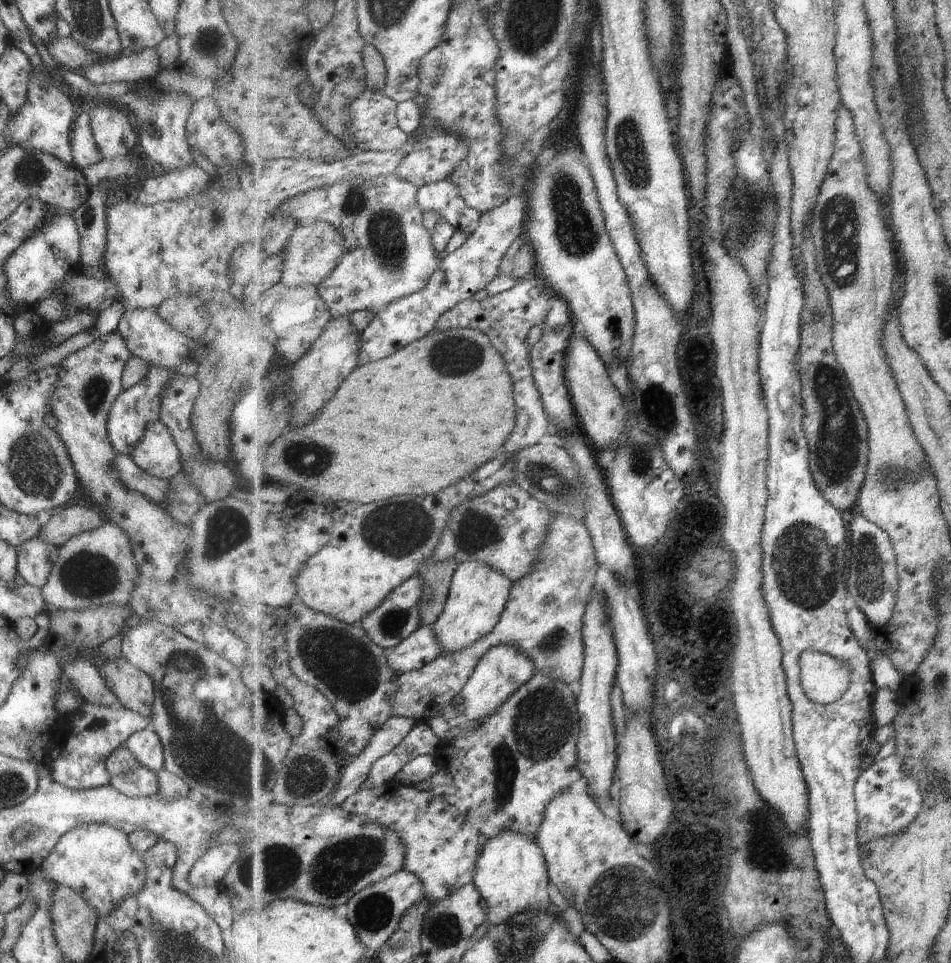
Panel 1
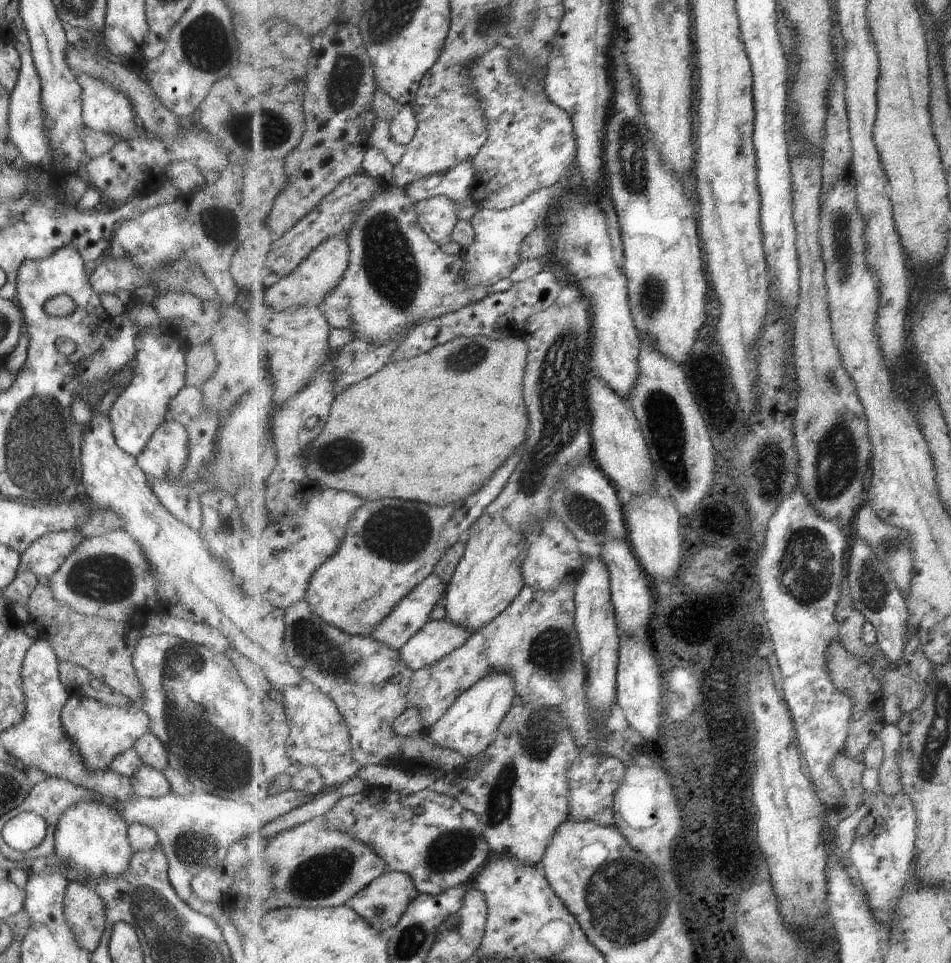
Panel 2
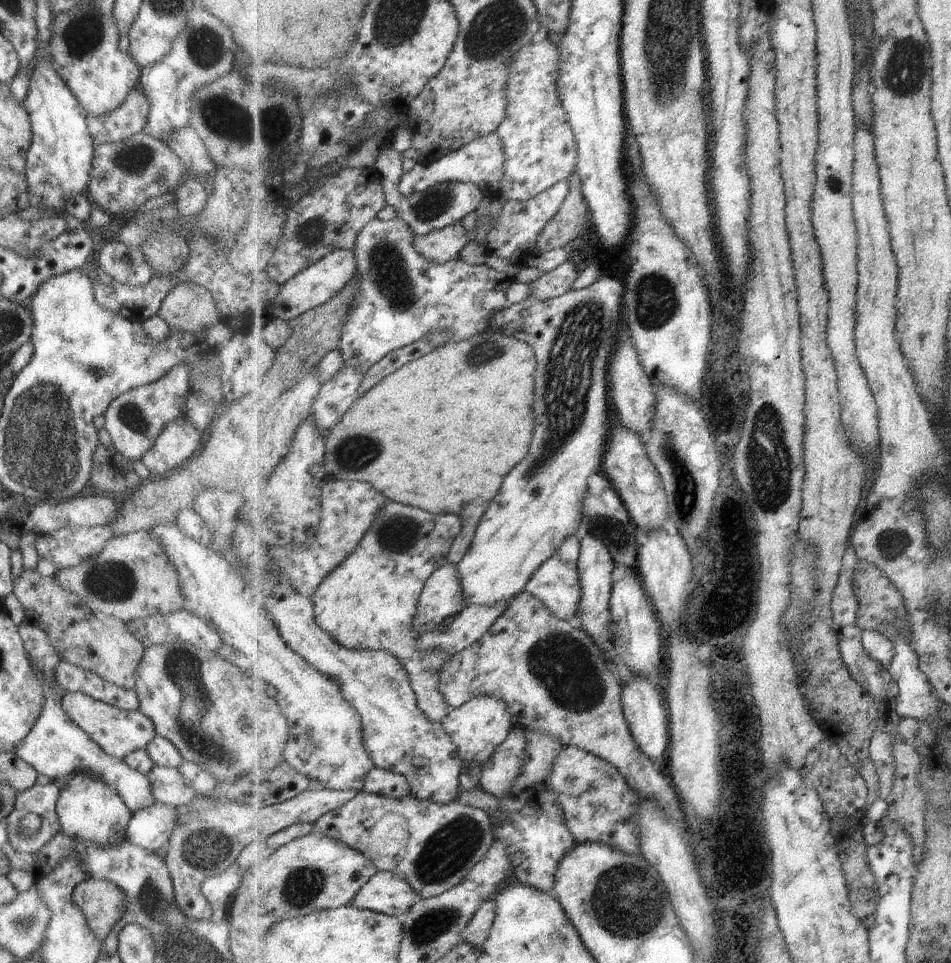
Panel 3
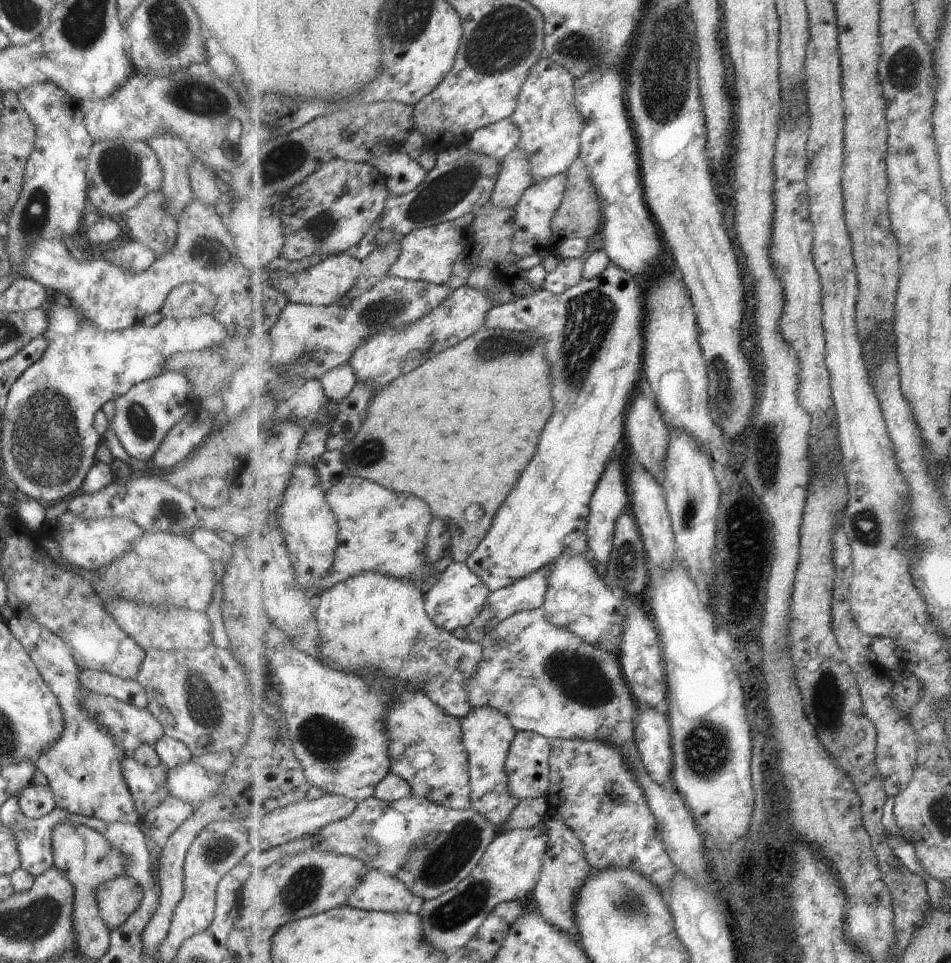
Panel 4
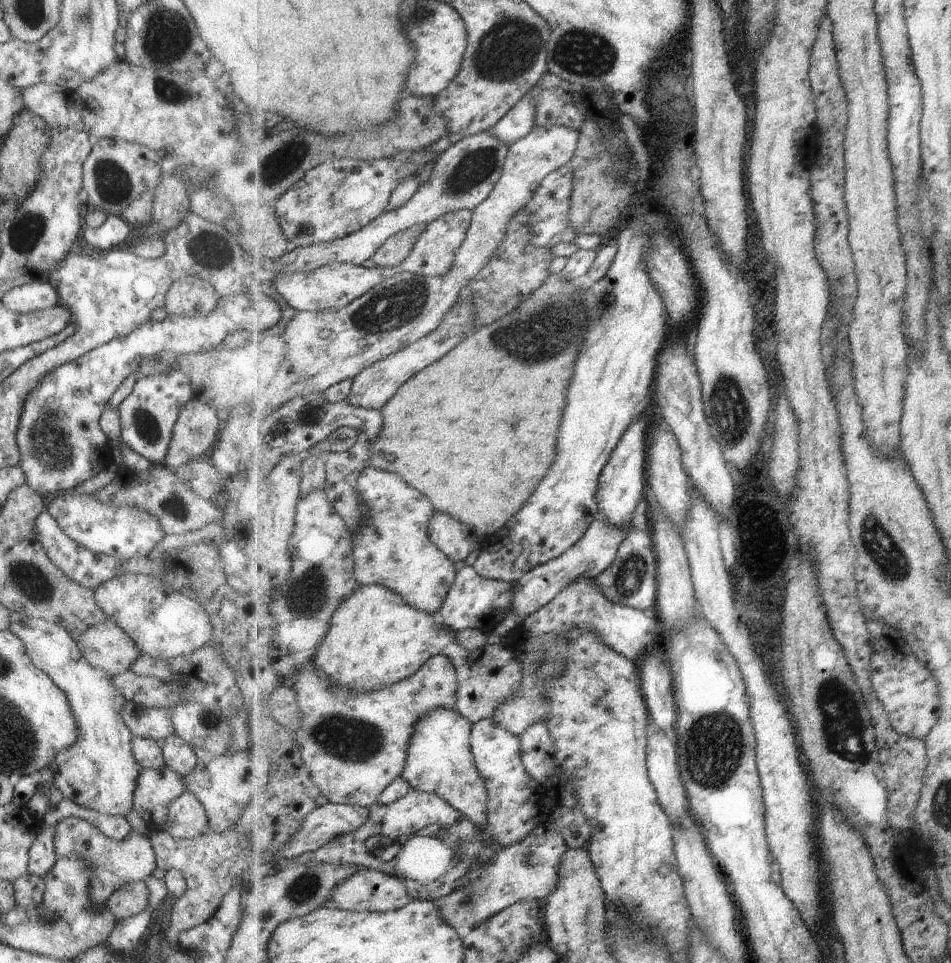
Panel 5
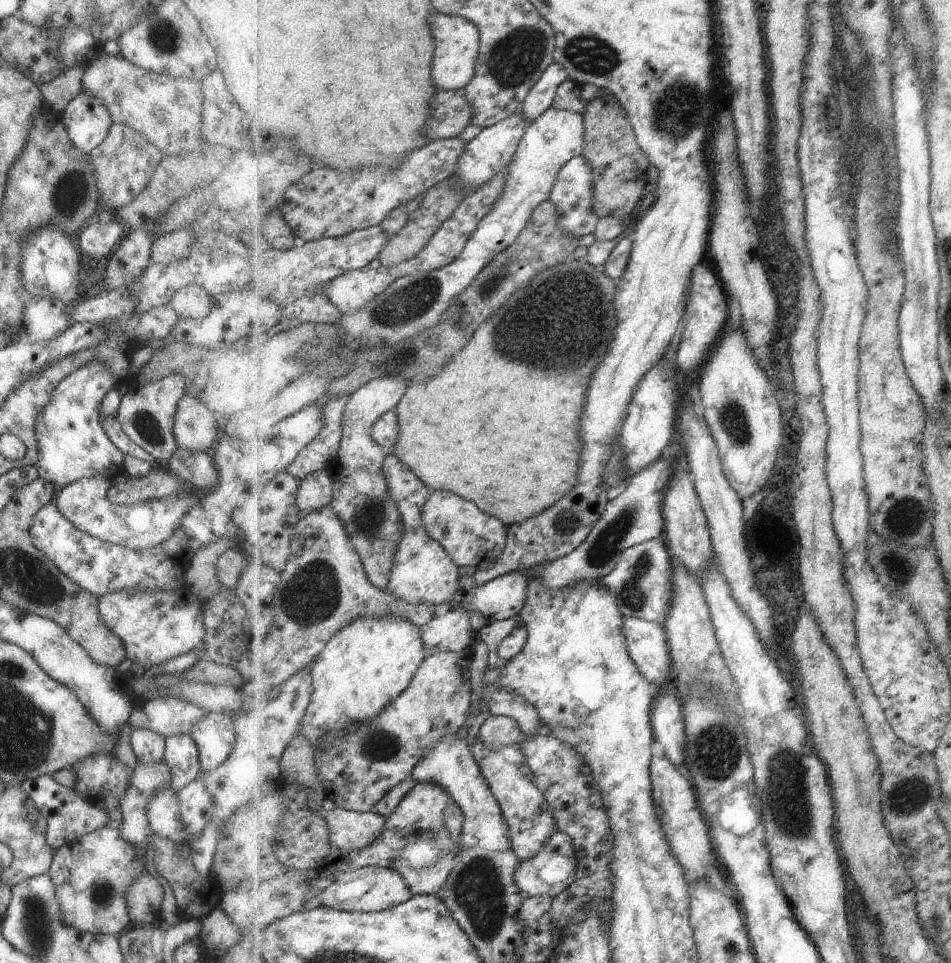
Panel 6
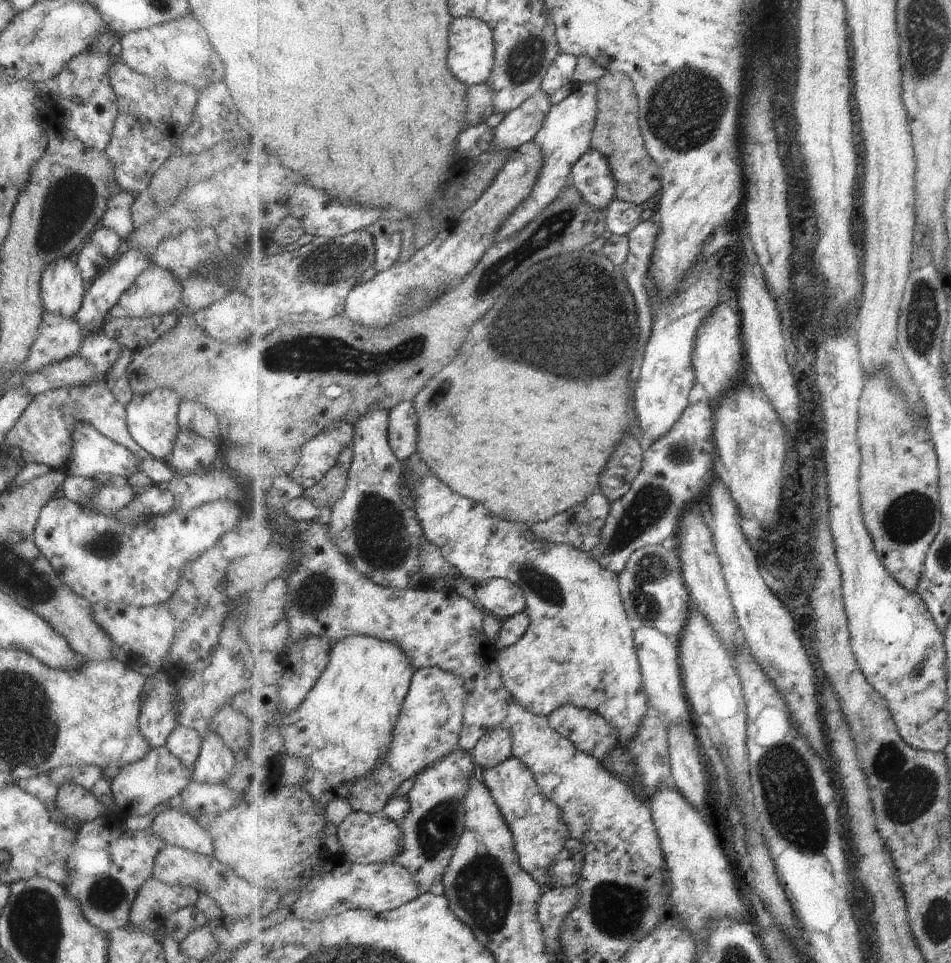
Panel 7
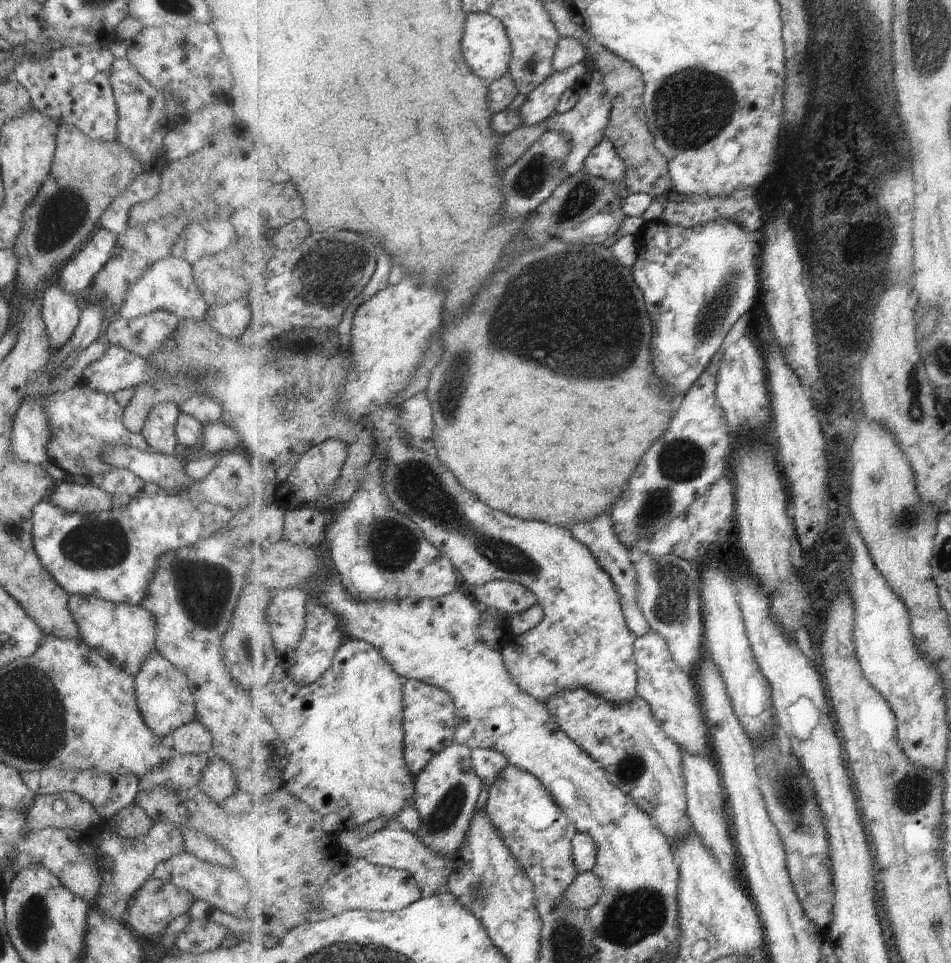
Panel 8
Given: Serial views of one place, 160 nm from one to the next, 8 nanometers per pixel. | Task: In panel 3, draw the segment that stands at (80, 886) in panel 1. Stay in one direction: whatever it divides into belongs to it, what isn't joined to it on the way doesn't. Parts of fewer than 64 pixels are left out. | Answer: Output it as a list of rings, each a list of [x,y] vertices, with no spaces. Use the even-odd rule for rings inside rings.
[[[82,772],[65,773],[63,776],[55,777],[53,783],[58,785],[60,789],[56,800],[58,826],[66,835],[82,841],[93,841],[98,845],[113,844],[125,838],[124,830],[131,812],[117,791],[103,779],[94,779]]]

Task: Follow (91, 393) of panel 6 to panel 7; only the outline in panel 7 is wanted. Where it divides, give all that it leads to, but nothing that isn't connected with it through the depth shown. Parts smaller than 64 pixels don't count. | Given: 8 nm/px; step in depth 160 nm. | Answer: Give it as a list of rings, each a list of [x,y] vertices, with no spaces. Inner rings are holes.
[[[78,423],[70,434],[70,439],[72,440],[72,451],[64,465],[66,470],[63,471],[67,475],[89,478],[99,473],[122,476],[127,479],[138,470],[140,461],[138,456],[133,455],[130,450],[119,443],[103,436],[87,423]]]

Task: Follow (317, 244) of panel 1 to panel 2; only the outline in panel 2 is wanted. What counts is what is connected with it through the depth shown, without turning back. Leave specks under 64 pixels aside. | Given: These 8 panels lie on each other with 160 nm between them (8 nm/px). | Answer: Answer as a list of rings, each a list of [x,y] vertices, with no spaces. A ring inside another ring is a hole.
[[[332,237],[321,243],[298,266],[298,270],[280,280],[273,287],[262,291],[262,304],[275,313],[291,312],[290,307],[299,309],[311,307],[323,308],[327,298],[342,282],[343,275],[350,266],[350,244],[346,238]]]

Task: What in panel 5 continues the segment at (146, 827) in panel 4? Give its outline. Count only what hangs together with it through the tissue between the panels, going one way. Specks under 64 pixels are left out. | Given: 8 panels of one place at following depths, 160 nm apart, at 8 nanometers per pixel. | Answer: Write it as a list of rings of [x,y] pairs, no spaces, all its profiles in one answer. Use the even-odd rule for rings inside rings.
[[[183,791],[168,804],[168,814],[161,833],[190,839],[209,830],[203,805],[190,793]]]

